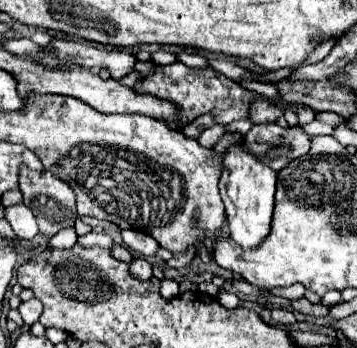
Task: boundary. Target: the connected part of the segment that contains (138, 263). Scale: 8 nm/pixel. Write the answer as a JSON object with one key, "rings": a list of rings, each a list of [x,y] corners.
{"rings":[[[133,258],[133,262],[129,264],[129,270],[131,270],[131,276],[137,278],[137,280],[147,280],[147,278],[153,276],[151,264],[143,258]]]}

